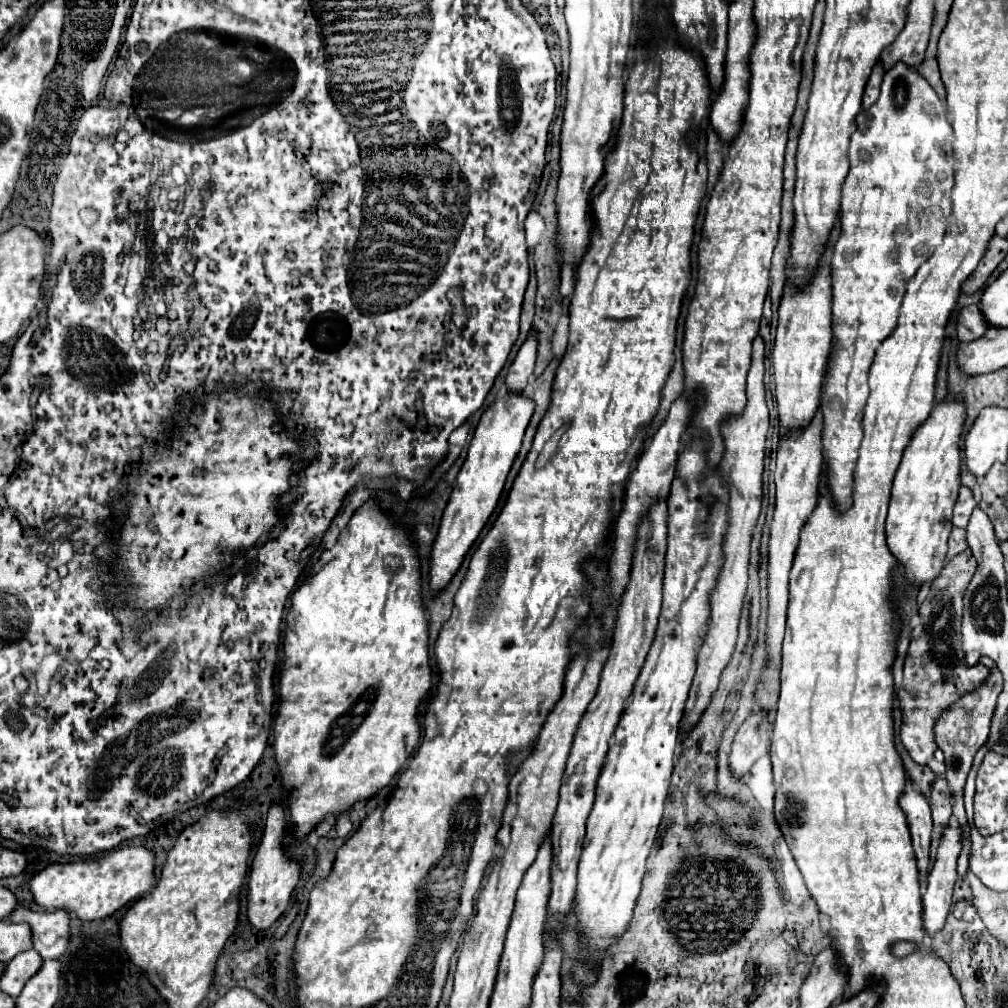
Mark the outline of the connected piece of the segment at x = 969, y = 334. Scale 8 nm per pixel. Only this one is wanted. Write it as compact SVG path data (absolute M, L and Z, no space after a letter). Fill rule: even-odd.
M978 306L960 308L958 318L956 318L956 332L958 332L960 342L978 340L982 336L982 332L986 332L986 328L988 328L988 324L982 318Z

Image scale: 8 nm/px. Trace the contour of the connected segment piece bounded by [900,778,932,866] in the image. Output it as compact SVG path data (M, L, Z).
M908 778L906 788L900 796L900 808L908 818L914 852L918 858L918 866L928 866L930 862L930 836L932 836L932 816L930 816L930 804L924 798L922 792L918 792Z

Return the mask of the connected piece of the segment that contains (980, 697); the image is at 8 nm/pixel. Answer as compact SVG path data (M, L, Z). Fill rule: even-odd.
M992 668L990 676L986 680L982 680L982 684L976 688L976 692L968 692L962 700L956 700L946 712L942 712L942 716L936 720L934 724L934 734L936 734L936 744L938 748L944 752L946 756L946 780L948 780L948 788L950 788L950 796L954 800L952 804L952 814L958 820L959 827L962 830L962 852L957 862L957 873L964 880L969 864L969 853L971 848L970 830L971 825L968 823L966 810L964 810L964 784L966 784L966 776L970 772L972 760L976 756L976 752L984 746L984 742L988 740L988 730L990 730L990 720L996 708L996 698L1002 690L1002 674Z

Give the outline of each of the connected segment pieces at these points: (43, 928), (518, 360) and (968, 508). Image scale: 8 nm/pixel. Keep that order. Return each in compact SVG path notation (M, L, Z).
M16 908L10 922L26 922L32 928L32 946L42 958L60 958L70 942L70 916L64 910L32 912Z
M530 334L528 340L522 344L518 356L514 358L508 374L506 374L506 388L508 392L522 392L528 378L532 376L534 370L534 362L536 362L536 336Z
M960 488L960 494L958 494L958 500L956 500L956 506L954 506L954 526L958 528L966 528L968 524L968 518L972 514L972 510L976 508L976 498L972 494L970 488Z

